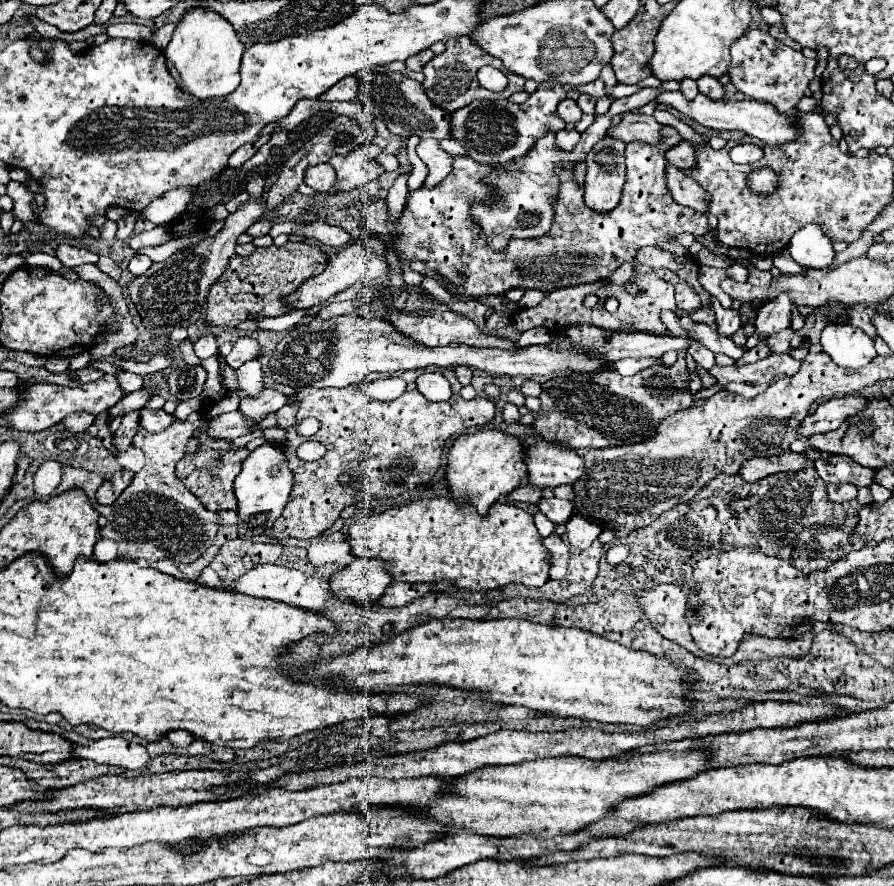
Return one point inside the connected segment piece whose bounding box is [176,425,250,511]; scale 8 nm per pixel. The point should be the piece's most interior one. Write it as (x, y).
(209, 474)

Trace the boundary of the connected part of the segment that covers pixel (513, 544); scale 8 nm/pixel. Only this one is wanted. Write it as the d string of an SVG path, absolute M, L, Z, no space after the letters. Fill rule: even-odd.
M432 497L360 519L348 529L348 543L352 555L356 557L386 561L386 569L394 577L394 581L438 583L446 579L458 581L458 589L466 591L490 591L500 589L508 583L542 587L548 581L550 569L550 553L542 547L542 537L538 535L532 515L508 503L494 503L490 507L490 513L486 517L480 517L472 505L456 505L452 497Z

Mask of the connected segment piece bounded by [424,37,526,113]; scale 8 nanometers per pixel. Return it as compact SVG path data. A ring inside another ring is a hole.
M454 37L446 43L446 51L436 55L432 61L428 61L424 65L424 89L430 97L430 101L434 105L438 105L440 109L448 111L448 113L454 113L456 109L464 107L464 105L470 105L470 101L474 99L486 99L486 101L498 101L498 99L508 99L512 93L516 91L522 91L524 89L524 83L526 79L524 77L518 77L514 73L508 73L508 85L504 91L500 93L494 93L494 91L488 91L484 87L480 87L478 79L476 79L476 73L480 67L484 65L492 65L496 69L504 69L502 61L496 59L496 57L490 57L488 53L484 53L476 43L472 43L470 37Z

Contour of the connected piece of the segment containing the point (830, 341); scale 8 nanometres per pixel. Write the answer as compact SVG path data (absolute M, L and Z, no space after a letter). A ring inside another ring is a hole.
M848 323L826 325L820 337L822 351L844 369L858 369L868 365L876 357L874 341L858 327Z

